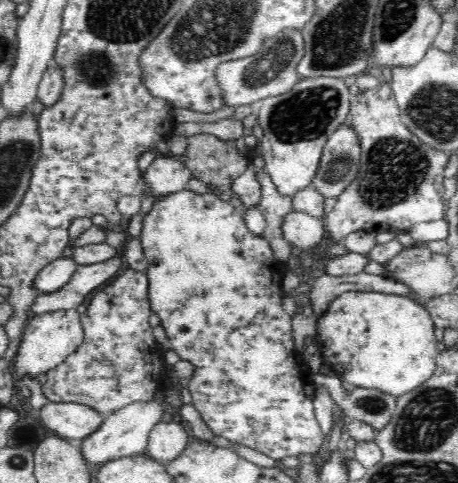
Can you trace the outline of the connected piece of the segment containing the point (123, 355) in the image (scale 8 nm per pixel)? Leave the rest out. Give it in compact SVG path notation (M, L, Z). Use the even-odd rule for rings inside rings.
M127 269L121 276L117 276L111 284L99 288L91 300L87 311L81 315L83 329L82 343L75 352L68 354L60 363L49 367L41 379L41 394L50 402L78 402L85 403L109 416L123 405L137 399L152 399L156 397L156 388L169 375L165 372L162 347L155 342L152 327L149 324L151 305L148 297L148 278L146 274Z

